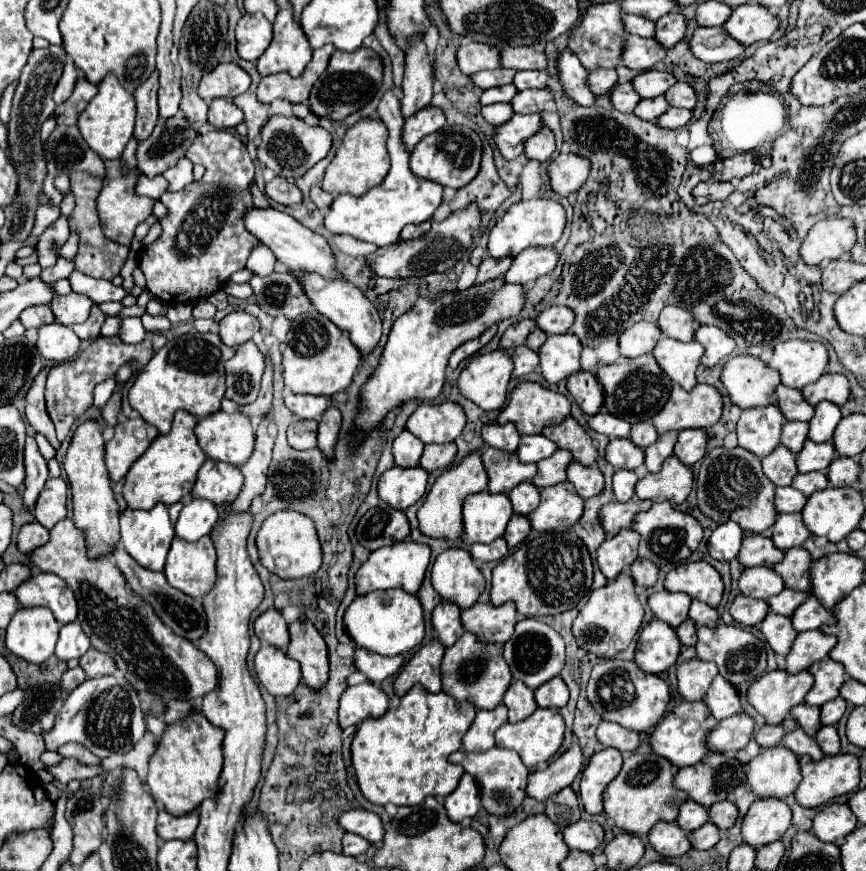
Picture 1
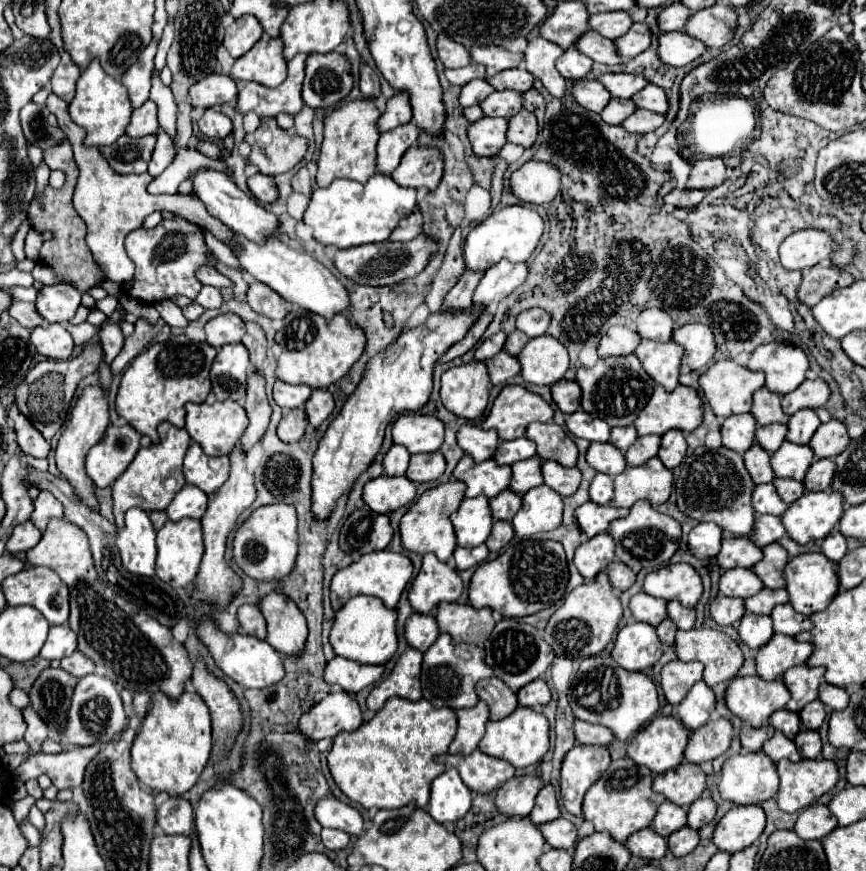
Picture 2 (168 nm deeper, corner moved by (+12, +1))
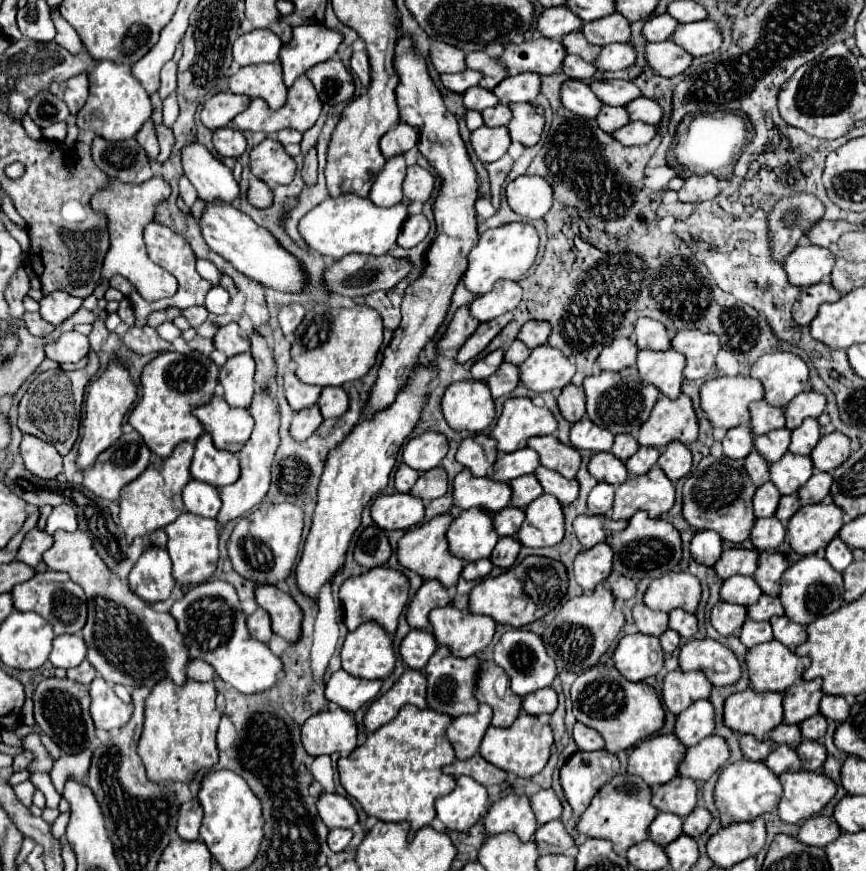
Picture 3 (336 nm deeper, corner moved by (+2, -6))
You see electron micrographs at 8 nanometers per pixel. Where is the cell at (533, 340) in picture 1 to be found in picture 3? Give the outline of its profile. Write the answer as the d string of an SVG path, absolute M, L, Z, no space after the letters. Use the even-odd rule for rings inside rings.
M514 340L512 342L512 346L506 350L506 354L504 354L504 360L506 362L512 362L512 364L522 364L526 358L530 356L530 348L528 346L524 346L524 342L520 342L520 340Z

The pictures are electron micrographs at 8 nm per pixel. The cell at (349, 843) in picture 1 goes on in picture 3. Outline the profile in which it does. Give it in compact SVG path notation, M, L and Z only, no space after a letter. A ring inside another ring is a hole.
M330 830L330 836L328 836L328 846L330 850L334 852L344 852L348 848L352 840L352 830Z

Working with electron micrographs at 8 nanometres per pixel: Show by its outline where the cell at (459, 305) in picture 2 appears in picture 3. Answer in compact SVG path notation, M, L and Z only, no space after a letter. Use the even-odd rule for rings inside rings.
M460 306L454 312L452 322L448 324L442 340L438 342L438 348L440 350L448 350L448 348L462 346L474 334L476 328L478 328L478 322L476 322L476 318L472 318L468 306Z

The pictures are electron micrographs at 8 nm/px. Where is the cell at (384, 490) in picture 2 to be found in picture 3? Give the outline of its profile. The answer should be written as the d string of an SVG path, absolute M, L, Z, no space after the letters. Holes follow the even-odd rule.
M382 494L374 500L372 508L374 524L382 530L412 528L424 518L424 504L412 494Z

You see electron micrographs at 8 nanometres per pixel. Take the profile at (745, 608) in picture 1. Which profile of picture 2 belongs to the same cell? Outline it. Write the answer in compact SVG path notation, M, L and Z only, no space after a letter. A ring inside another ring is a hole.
M720 595L710 603L710 617L712 617L714 623L718 623L722 627L738 623L744 613L746 613L744 599L734 599L734 597Z

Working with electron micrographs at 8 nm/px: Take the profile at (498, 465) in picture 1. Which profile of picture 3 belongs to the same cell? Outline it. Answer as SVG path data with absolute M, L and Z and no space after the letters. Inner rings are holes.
M468 468L454 478L454 506L458 510L478 506L488 512L498 512L510 504L510 496L510 484L496 482L490 476L476 478Z

